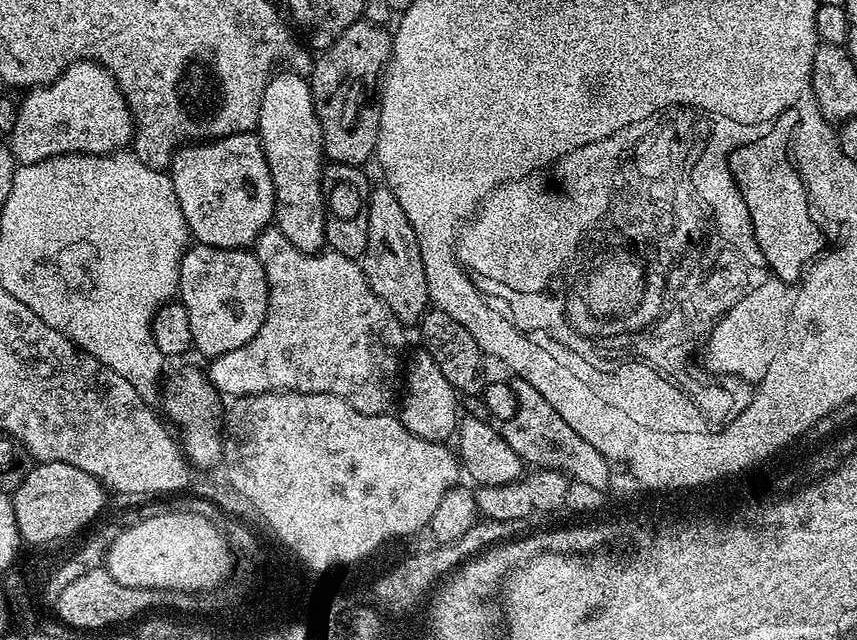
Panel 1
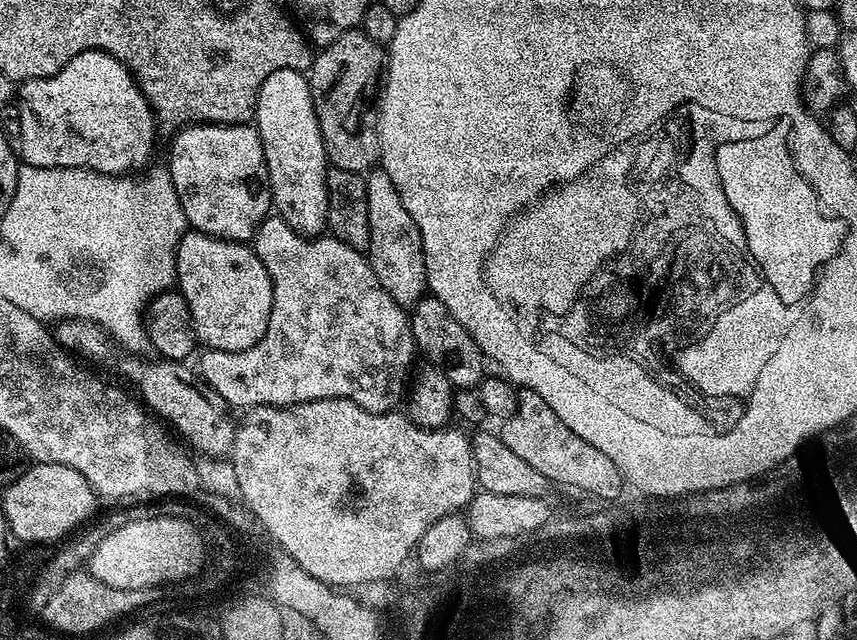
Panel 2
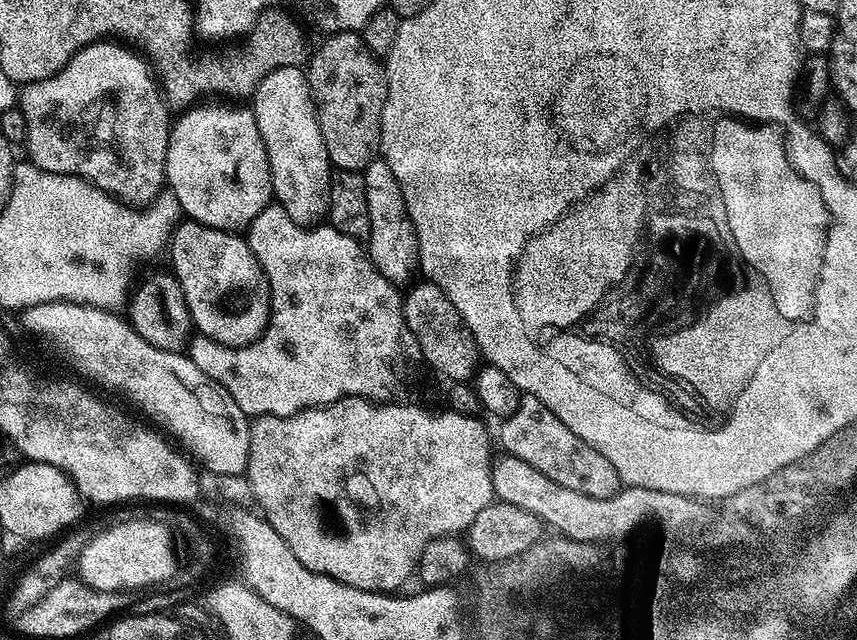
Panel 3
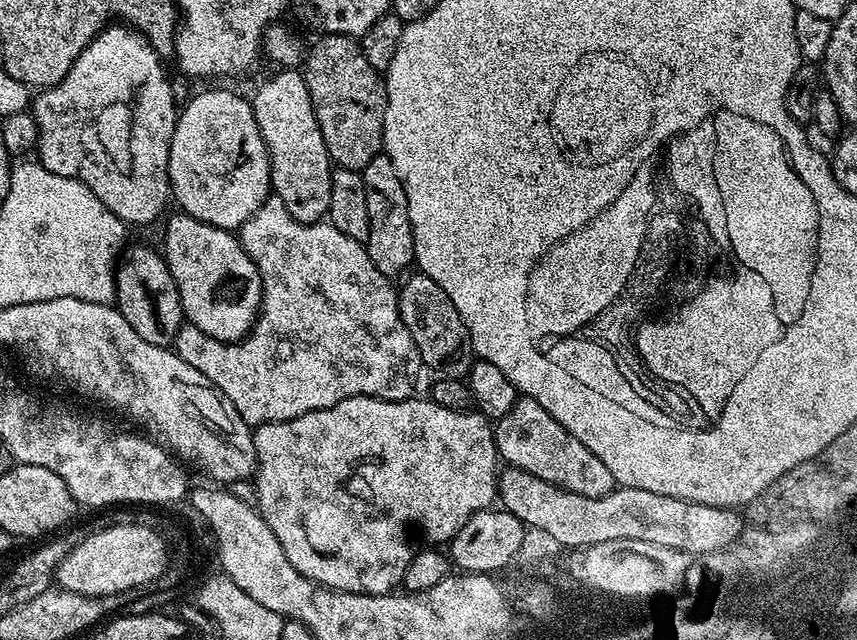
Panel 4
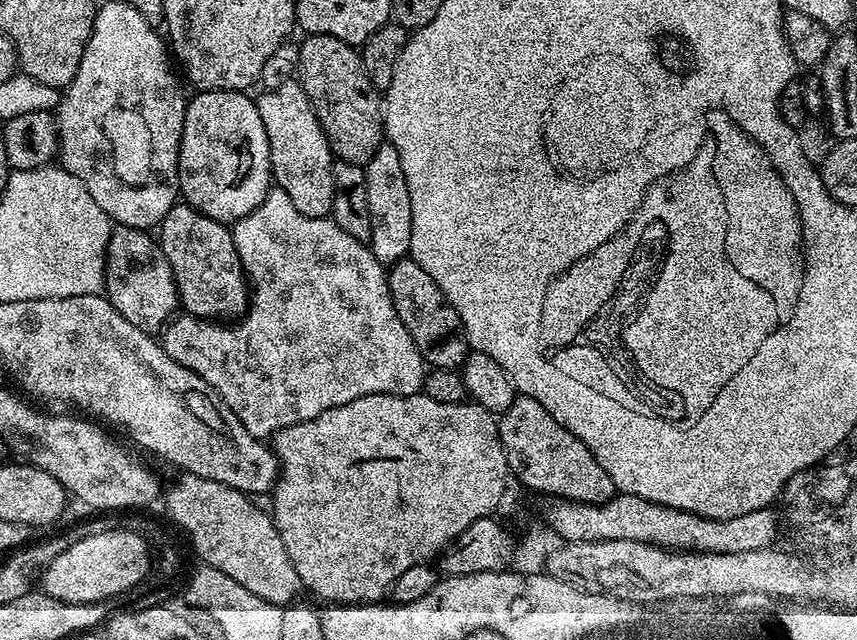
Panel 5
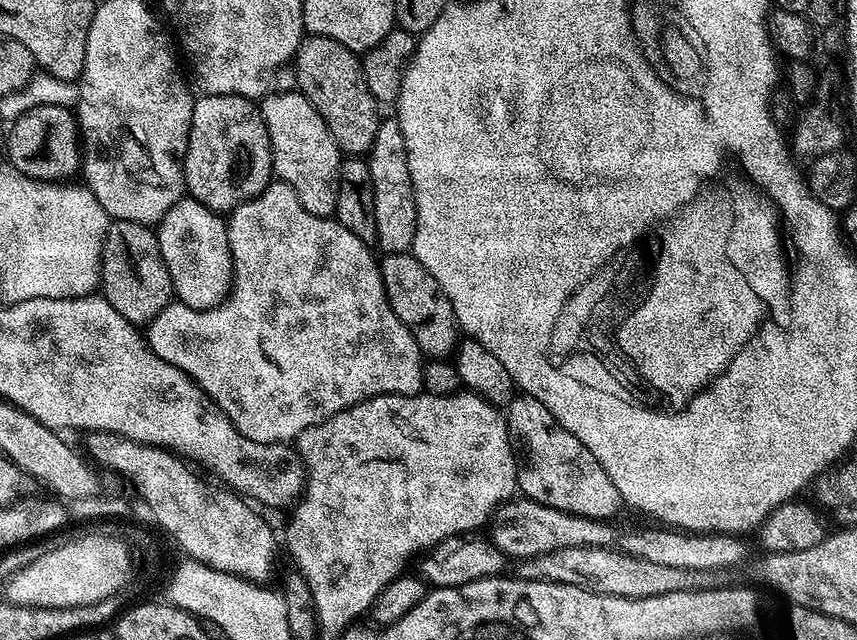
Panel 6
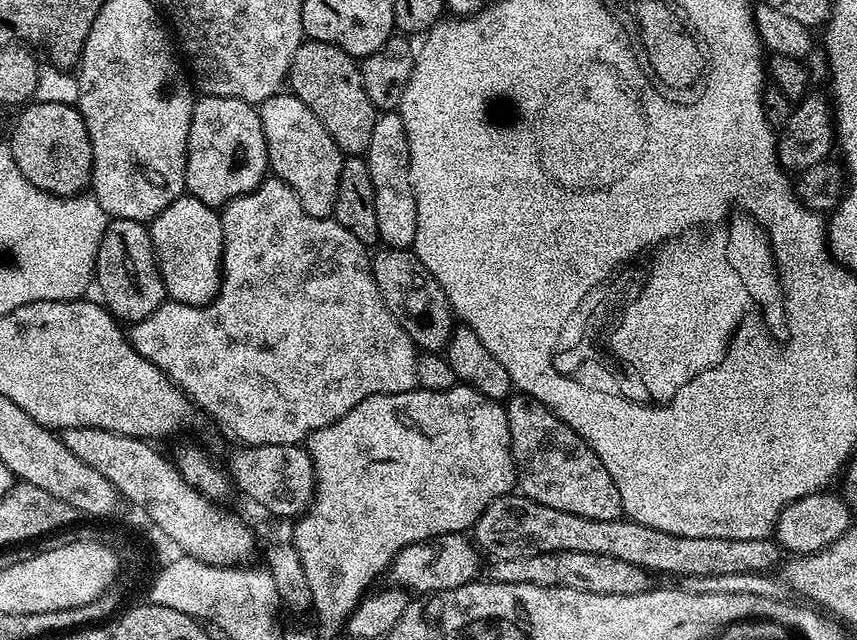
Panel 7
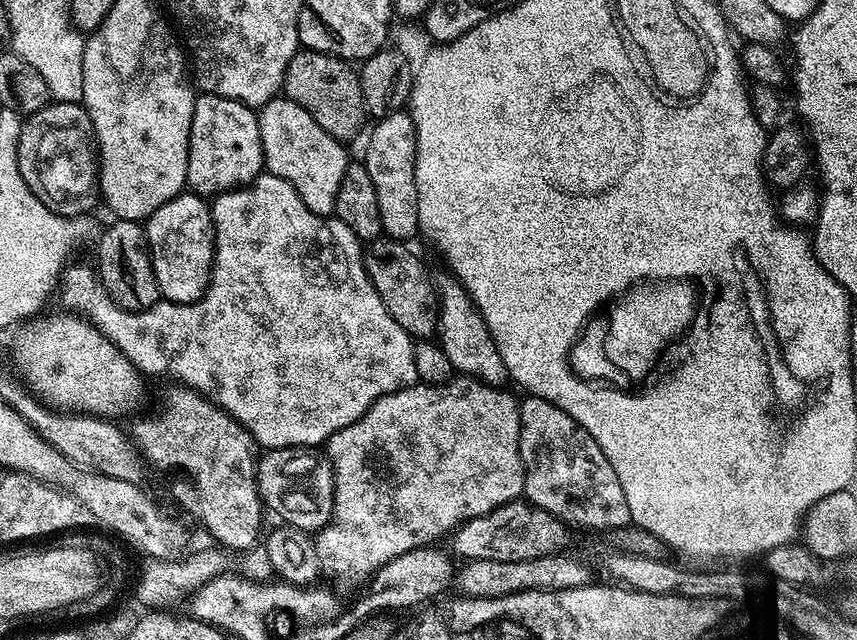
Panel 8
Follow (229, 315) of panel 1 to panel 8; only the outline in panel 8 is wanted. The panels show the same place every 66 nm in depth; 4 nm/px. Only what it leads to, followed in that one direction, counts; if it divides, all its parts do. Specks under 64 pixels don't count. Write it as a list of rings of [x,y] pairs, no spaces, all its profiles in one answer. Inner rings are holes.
[[[191,190],[181,192],[180,195],[170,198],[170,202],[162,202],[162,206],[158,206],[158,210],[148,216],[144,224],[144,234],[161,297],[170,304],[193,304],[203,298],[212,281],[212,259],[216,257],[216,223],[212,221],[209,201]]]

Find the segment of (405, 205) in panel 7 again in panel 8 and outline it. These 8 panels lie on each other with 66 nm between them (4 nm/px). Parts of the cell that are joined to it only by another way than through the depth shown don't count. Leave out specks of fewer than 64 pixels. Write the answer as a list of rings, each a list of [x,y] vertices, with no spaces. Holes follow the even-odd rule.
[[[401,110],[390,114],[389,116],[381,116],[375,121],[376,124],[367,133],[368,145],[364,148],[364,156],[362,156],[362,163],[366,166],[366,170],[370,170],[370,178],[374,181],[374,190],[378,190],[378,214],[382,218],[382,233],[390,240],[403,240],[405,242],[411,241],[411,236],[414,237],[420,231],[420,223],[418,222],[418,186],[416,185],[416,131],[414,130],[414,122],[411,115],[407,111]]]

